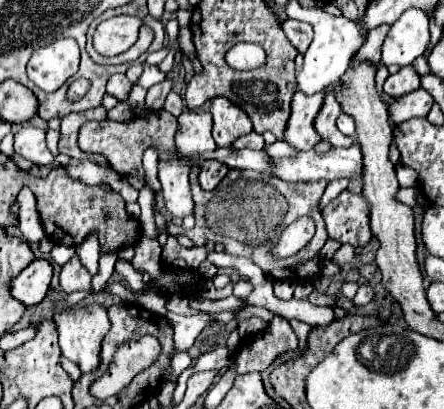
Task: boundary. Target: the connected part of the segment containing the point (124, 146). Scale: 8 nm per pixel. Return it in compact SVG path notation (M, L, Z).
M164 108L146 110L144 116L134 116L130 122L114 122L114 120L86 122L80 128L80 134L78 134L78 146L84 152L104 154L108 158L112 170L116 170L118 174L130 174L134 168L142 166L142 154L150 146L156 148L158 160L174 160L174 158L178 158L178 148L174 144L176 128L178 128L176 116L172 116Z

